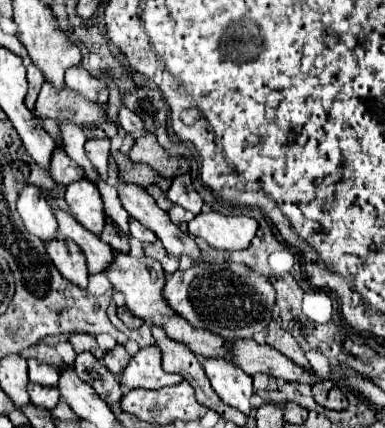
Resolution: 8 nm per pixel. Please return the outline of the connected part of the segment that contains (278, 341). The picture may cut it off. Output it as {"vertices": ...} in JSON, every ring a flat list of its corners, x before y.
{"vertices":[[283,329,269,331,269,335,265,337,265,343,273,345,279,353,283,353,283,355,285,355,285,357,289,357,289,359,293,359,293,363,297,363,299,367,303,365,305,369,309,369,309,371,311,371,309,361,305,359,305,355,303,355,301,347,299,347,299,345,297,345,297,341,291,337,291,333,287,333,287,331,283,331]]}

